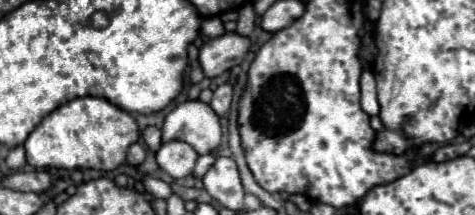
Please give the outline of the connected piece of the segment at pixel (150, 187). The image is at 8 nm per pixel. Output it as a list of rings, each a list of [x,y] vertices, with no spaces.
[[[145,177],[145,179],[143,179],[143,185],[145,185],[147,193],[149,193],[149,195],[153,195],[155,199],[167,199],[167,197],[173,193],[173,191],[171,191],[171,187],[169,187],[165,181],[161,181],[161,179]]]

